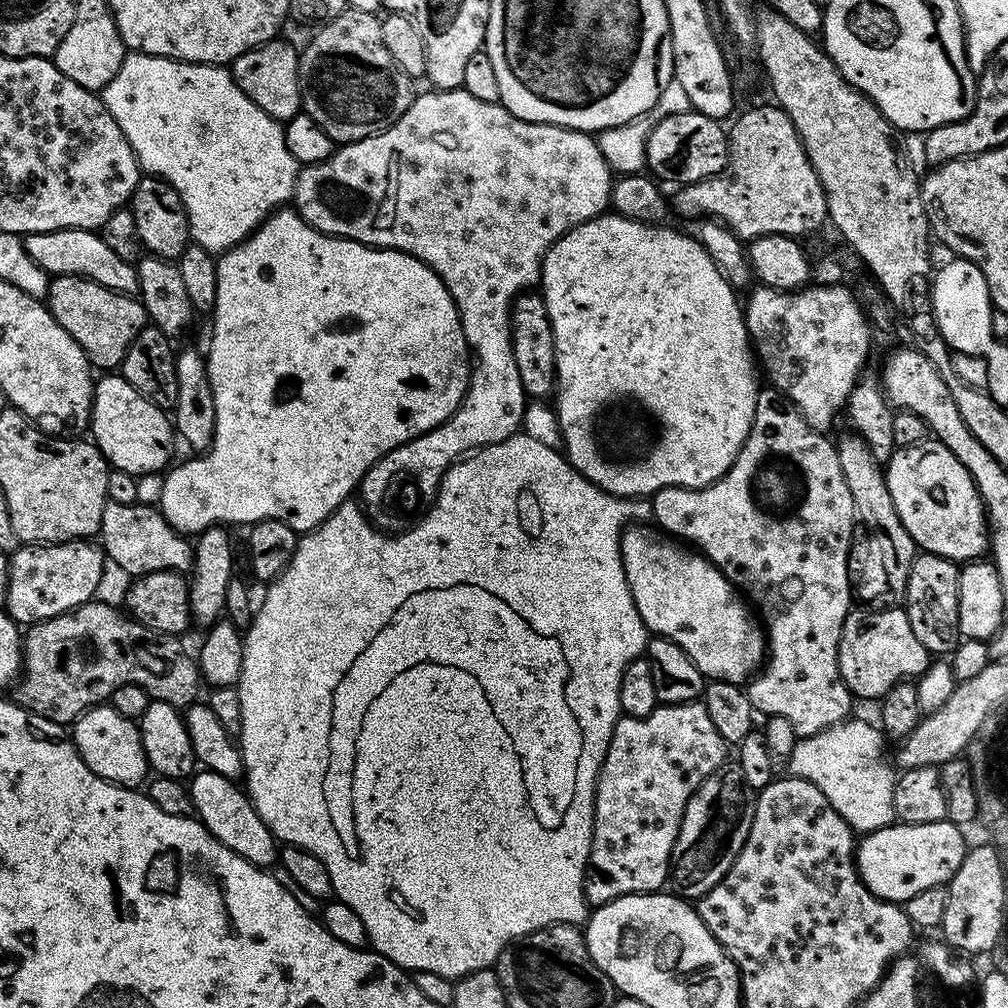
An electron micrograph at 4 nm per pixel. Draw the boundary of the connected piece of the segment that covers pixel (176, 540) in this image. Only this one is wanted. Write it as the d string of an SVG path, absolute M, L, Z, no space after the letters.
M109 500L106 510L102 510L102 526L98 533L99 543L104 549L104 555L109 561L112 560L124 572L129 572L129 577L137 578L148 575L154 571L174 571L187 573L192 567L192 549L193 545L188 544L183 535L177 532L166 522L166 518L161 514L159 507L151 504L123 504Z

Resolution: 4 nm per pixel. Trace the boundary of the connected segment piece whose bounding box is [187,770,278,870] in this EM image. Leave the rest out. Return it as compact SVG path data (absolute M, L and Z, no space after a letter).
M200 770L191 777L187 789L195 815L204 828L210 830L210 834L214 834L218 842L222 842L222 846L234 850L258 868L271 869L271 864L275 865L278 860L278 841L266 826L266 822L262 822L258 810L248 798L247 791L238 785L236 780L217 772Z

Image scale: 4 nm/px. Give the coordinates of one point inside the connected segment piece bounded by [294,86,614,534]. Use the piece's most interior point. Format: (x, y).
(478, 195)

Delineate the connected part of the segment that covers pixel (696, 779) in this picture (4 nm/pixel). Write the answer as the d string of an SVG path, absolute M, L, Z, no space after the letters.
M703 702L660 704L649 716L621 715L596 780L592 845L588 874L584 877L584 899L589 905L599 906L642 892L658 892L665 887L664 883L669 883L672 851L682 826L682 814L698 786L725 763L724 748L726 742L714 730L714 722L710 722Z

